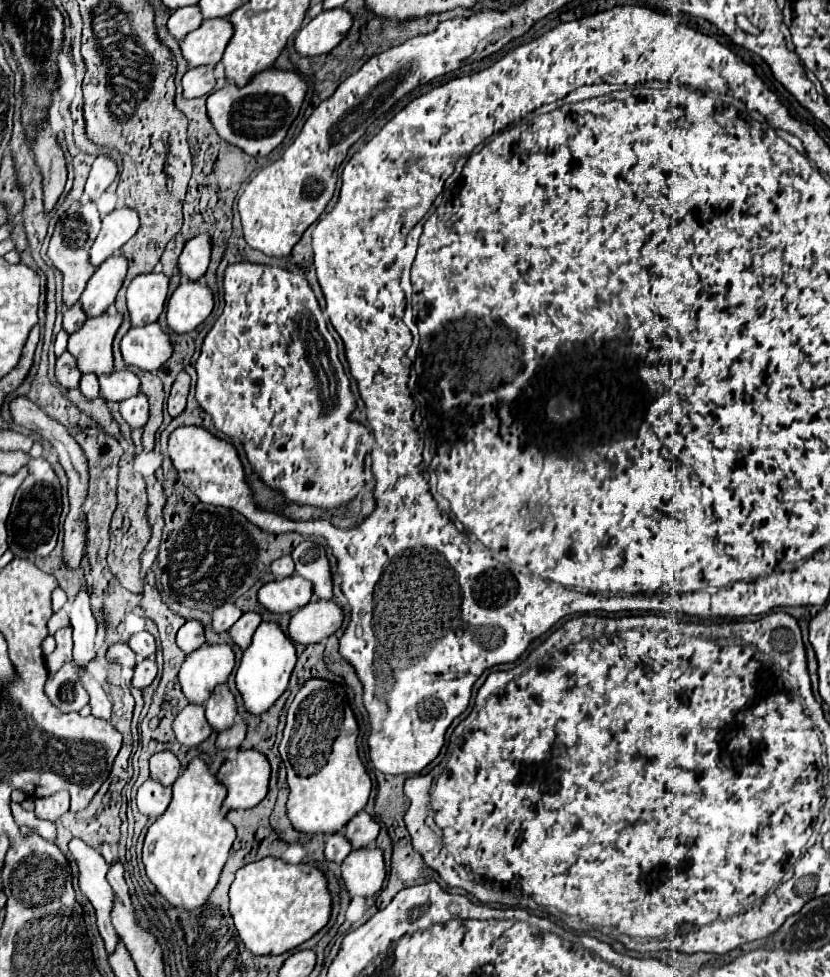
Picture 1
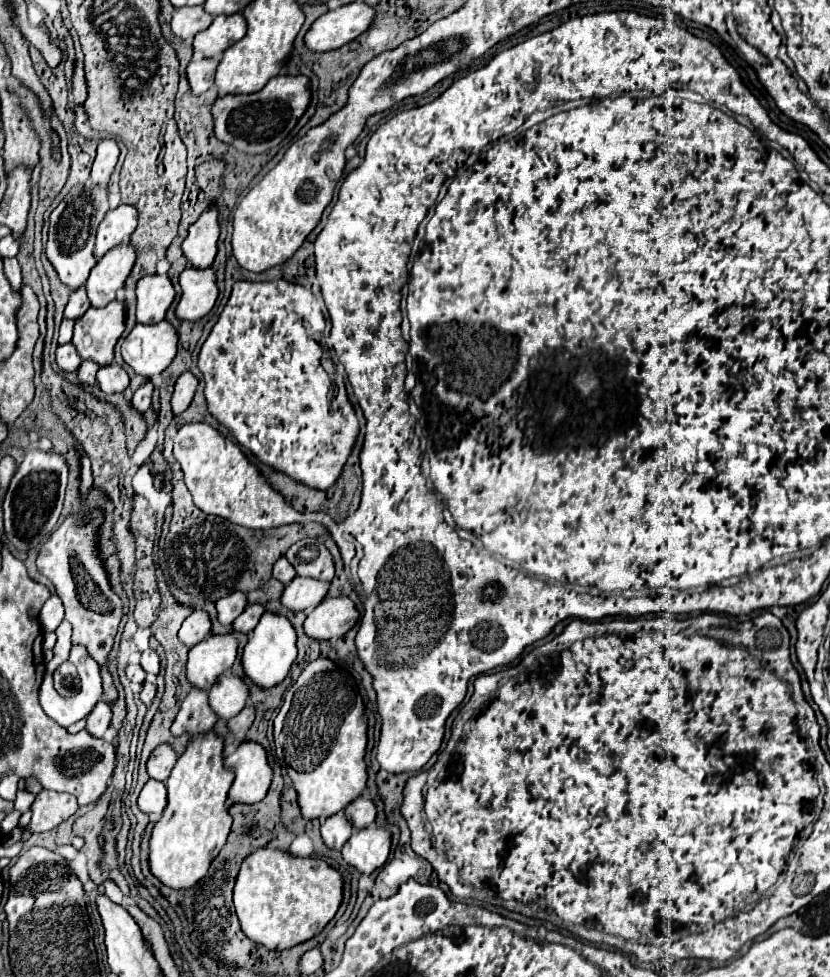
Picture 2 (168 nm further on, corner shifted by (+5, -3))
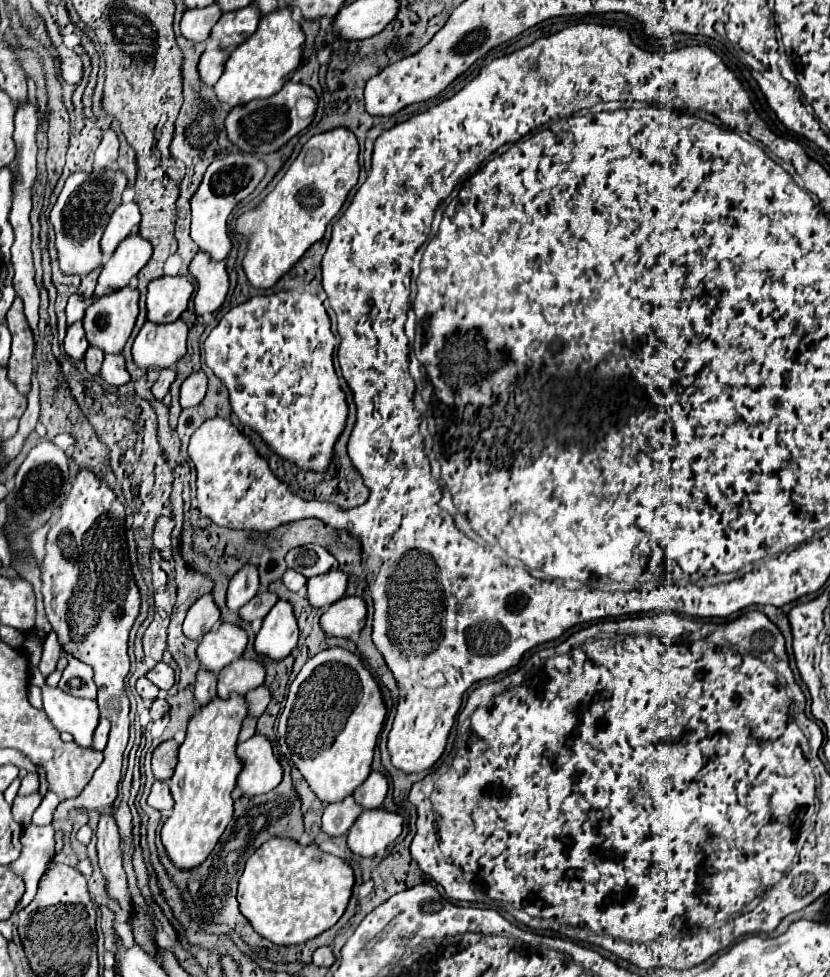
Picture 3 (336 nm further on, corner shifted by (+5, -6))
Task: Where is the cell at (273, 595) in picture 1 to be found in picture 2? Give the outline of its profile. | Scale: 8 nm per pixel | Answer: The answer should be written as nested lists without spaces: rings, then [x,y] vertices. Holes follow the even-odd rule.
[[[296,576],[282,594],[282,604],[290,610],[306,610],[310,612],[316,608],[328,594],[330,582],[316,580],[316,578],[302,578]]]

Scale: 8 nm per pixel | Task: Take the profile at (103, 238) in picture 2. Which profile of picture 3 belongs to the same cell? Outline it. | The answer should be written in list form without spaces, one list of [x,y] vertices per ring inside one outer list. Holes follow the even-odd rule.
[[[134,201],[120,205],[112,213],[112,217],[110,217],[110,221],[108,221],[106,229],[104,229],[102,241],[100,241],[104,259],[108,259],[114,253],[118,243],[122,239],[126,239],[132,233],[132,229],[138,227],[138,223],[140,223],[140,211],[138,211],[138,205]]]

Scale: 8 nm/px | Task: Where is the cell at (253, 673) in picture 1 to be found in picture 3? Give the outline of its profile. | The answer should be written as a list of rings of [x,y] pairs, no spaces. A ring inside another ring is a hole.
[[[278,601],[256,635],[254,651],[260,659],[282,661],[298,645],[298,625],[288,601]]]

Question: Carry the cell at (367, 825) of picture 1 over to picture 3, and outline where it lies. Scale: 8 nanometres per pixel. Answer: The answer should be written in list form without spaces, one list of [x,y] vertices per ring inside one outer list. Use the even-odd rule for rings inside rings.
[[[372,771],[368,779],[354,791],[354,799],[364,809],[380,809],[384,797],[388,793],[388,781],[382,773]]]

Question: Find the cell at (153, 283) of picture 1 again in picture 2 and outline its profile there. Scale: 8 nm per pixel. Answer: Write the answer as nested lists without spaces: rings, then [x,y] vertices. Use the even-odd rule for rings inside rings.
[[[144,276],[136,284],[136,320],[140,324],[156,324],[166,318],[170,304],[176,298],[176,290],[168,276]]]

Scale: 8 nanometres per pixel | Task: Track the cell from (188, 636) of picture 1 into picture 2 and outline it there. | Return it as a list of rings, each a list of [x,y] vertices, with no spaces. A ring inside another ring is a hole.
[[[194,610],[184,622],[182,622],[182,628],[180,628],[180,634],[178,638],[188,646],[196,646],[200,640],[204,640],[212,630],[212,622],[210,622],[210,616],[208,612],[204,610]]]

